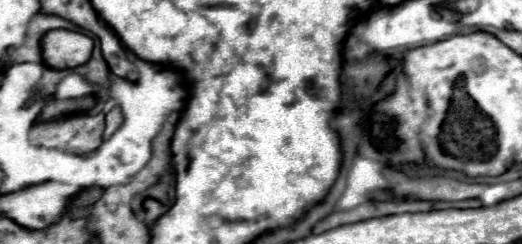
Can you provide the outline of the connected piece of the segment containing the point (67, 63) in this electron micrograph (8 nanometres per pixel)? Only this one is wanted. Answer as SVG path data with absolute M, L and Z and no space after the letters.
M52 30L42 38L44 62L56 70L76 68L88 62L92 46L92 38L68 30Z

